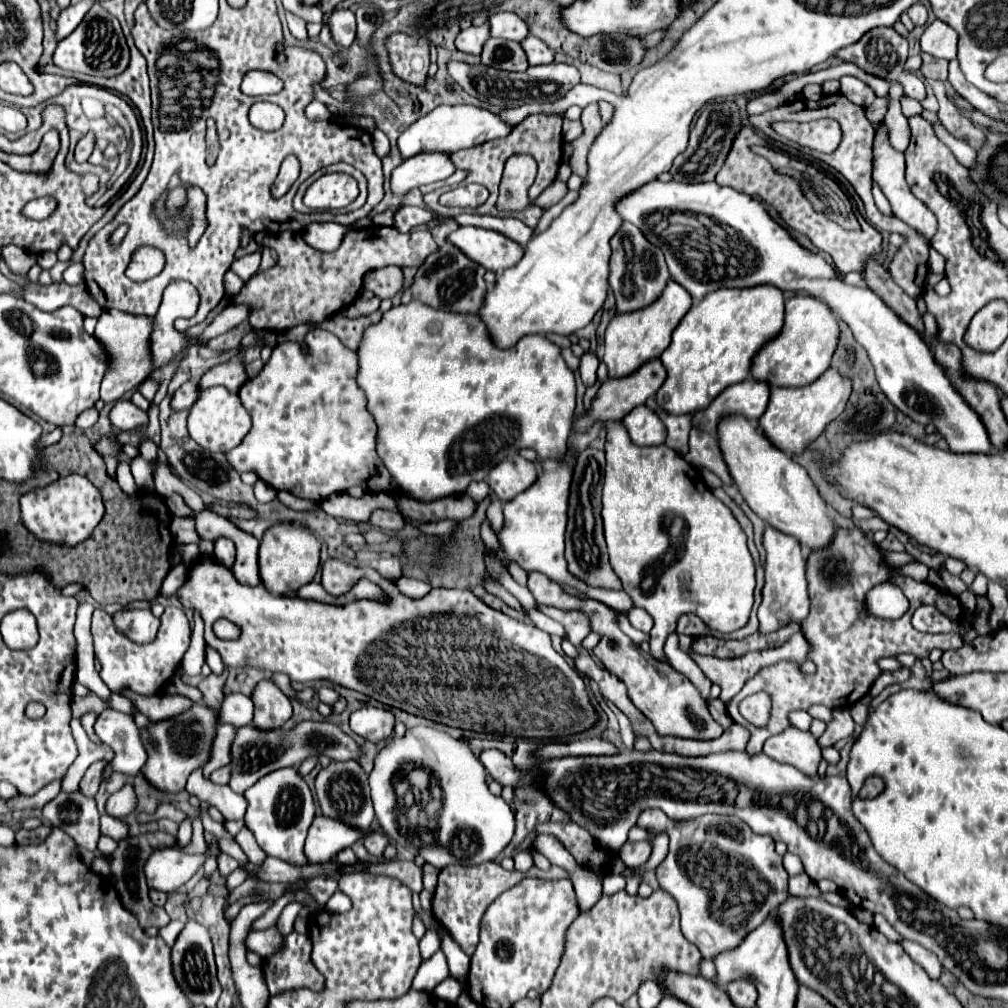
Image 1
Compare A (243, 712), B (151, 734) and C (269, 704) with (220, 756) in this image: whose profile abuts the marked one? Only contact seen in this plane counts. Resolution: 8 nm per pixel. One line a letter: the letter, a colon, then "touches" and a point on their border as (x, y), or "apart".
A: touches (227, 723)
B: touches (210, 745)
C: apart

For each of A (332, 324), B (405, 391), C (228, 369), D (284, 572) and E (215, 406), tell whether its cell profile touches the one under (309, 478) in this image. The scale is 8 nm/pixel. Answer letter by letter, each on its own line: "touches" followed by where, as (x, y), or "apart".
A: touches (337, 338)
B: touches (368, 408)
C: touches (241, 385)
D: apart
E: touches (250, 422)

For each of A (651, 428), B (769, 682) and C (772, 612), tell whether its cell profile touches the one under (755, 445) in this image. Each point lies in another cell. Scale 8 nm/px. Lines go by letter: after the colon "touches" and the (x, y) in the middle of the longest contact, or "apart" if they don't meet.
A: apart
B: touches (828, 546)
C: touches (787, 534)

